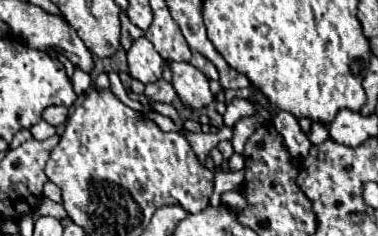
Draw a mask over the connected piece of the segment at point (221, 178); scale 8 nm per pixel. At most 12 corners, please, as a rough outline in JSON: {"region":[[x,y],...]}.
{"region":[[210,155],[205,166],[214,173],[214,194],[210,204],[220,202],[228,190],[238,190],[244,172],[220,172],[215,170]]}

